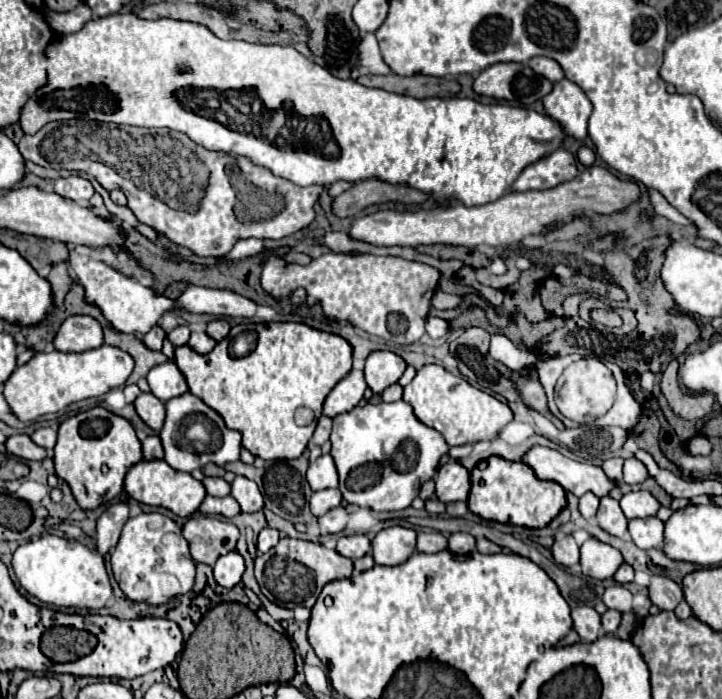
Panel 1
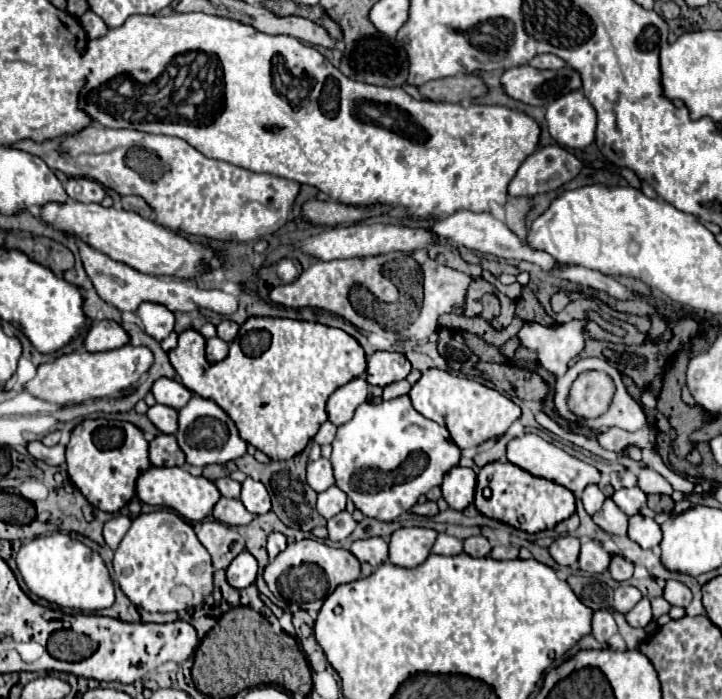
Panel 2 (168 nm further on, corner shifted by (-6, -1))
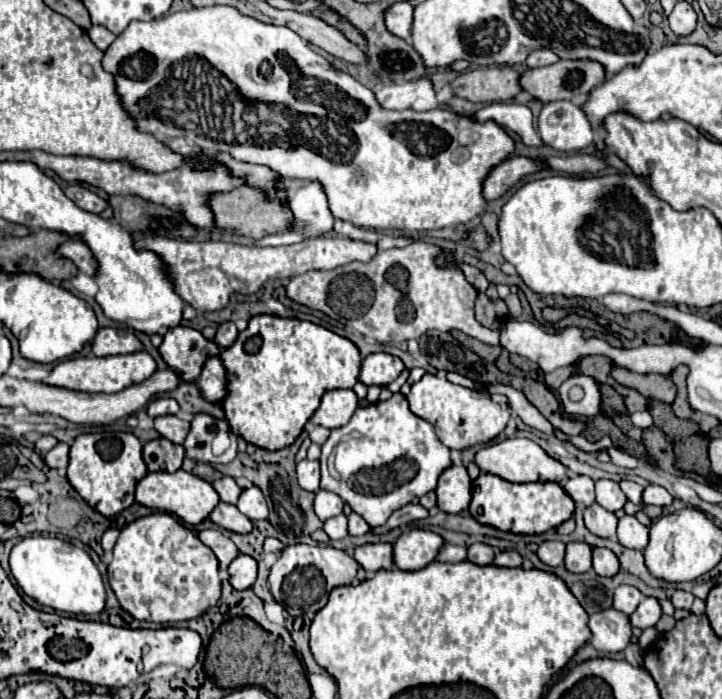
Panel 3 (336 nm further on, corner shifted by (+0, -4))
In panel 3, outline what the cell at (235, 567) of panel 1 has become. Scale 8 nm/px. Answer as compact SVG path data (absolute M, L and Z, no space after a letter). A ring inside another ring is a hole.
M239 555L233 559L233 563L227 569L229 573L229 583L233 585L233 589L243 591L249 589L255 583L257 577L257 563L253 557L249 555Z

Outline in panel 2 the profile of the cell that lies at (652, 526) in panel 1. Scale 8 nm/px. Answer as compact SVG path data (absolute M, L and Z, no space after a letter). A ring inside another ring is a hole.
M635 514L629 518L627 536L643 548L655 548L661 542L661 528L653 518L645 518L641 514Z

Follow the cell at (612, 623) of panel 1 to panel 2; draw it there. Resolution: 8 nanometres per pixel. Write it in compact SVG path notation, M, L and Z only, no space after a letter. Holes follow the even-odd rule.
M643 598L631 612L625 614L625 618L627 618L627 622L631 626L645 628L651 622L651 604L649 604L649 598Z

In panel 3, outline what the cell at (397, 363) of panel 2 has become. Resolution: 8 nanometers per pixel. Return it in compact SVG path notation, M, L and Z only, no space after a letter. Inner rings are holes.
M371 353L365 357L365 361L361 365L359 381L365 383L367 387L371 387L371 385L385 387L393 379L397 379L403 369L405 369L405 365L399 357L393 357L389 353Z

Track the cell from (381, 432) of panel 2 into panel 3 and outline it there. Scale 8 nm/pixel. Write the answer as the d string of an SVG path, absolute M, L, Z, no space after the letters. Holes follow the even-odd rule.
M401 391L387 401L357 407L345 427L331 431L319 461L321 489L337 493L371 529L385 525L391 513L413 497L433 491L439 475L451 467L449 449L439 441L433 425L411 413Z

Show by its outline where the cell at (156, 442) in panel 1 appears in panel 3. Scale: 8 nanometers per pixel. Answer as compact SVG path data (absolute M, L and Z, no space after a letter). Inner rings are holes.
M159 437L143 445L143 459L147 471L175 473L181 469L181 463L185 459L185 449L181 445L171 443L169 439Z

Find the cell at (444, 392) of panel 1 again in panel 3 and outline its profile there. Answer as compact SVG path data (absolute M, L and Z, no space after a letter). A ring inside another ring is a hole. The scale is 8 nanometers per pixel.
M441 372L437 376L425 373L417 383L411 385L411 391L407 395L411 411L417 417L429 421L435 427L441 443L449 449L467 449L479 443L493 441L505 429L511 417L511 405L507 397L455 385L447 380L446 374Z

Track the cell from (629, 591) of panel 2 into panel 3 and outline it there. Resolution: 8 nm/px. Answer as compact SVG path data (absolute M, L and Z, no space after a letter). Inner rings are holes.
M619 585L613 595L613 609L621 611L623 615L631 615L637 609L637 605L641 603L641 599L643 595L639 589L631 585Z

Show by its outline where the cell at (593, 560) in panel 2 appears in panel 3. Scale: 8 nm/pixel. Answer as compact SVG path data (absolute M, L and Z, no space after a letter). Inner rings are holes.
M567 543L565 567L571 573L587 573L593 565L591 547L587 543Z

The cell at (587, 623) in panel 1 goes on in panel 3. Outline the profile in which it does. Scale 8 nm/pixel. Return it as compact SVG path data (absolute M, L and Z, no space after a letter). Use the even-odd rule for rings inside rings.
M605 609L605 611L593 613L589 617L589 629L593 633L591 645L599 651L619 653L631 641L629 617L623 613L617 613L615 609Z

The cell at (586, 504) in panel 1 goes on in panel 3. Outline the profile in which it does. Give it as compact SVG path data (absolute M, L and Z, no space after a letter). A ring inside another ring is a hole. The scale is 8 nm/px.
M577 475L577 477L569 477L569 481L565 483L565 491L567 495L581 505L583 509L595 503L595 491L593 491L593 481L585 475Z

